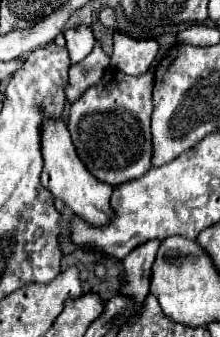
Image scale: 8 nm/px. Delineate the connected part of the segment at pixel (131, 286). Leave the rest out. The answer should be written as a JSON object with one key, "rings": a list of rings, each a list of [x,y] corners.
{"rings":[[[147,241],[145,245],[137,245],[137,249],[133,249],[133,253],[123,259],[125,285],[121,287],[121,293],[133,297],[135,303],[141,303],[147,297],[151,263],[155,259],[157,249],[159,241]]]}

